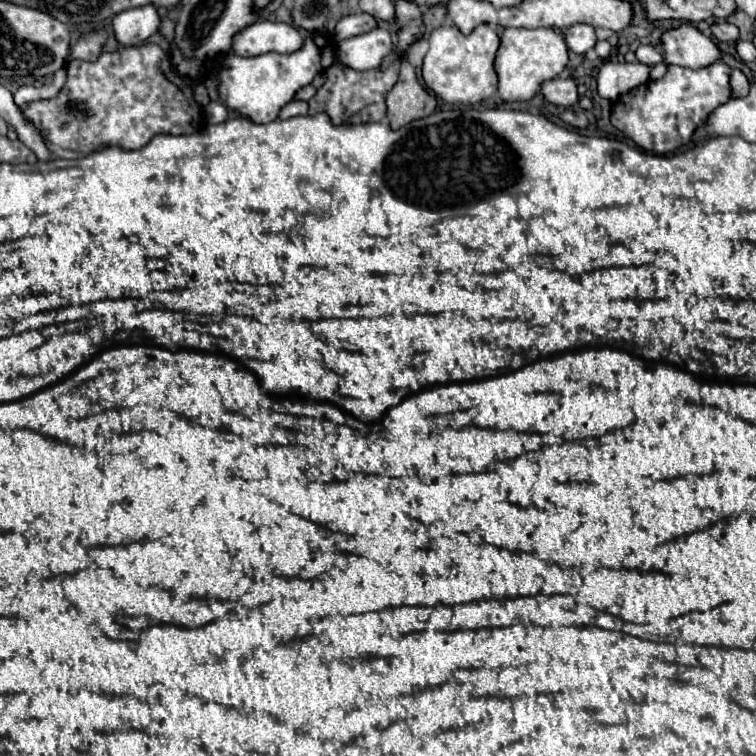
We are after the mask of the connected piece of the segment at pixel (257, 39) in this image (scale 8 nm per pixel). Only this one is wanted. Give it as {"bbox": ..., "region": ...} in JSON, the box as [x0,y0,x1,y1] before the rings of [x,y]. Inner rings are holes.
{"bbox":[231,21,303,57],"region":[[[257,21],[257,25],[249,25],[233,37],[231,51],[241,57],[255,57],[271,51],[295,53],[301,45],[303,37],[295,27],[277,21]]]}

